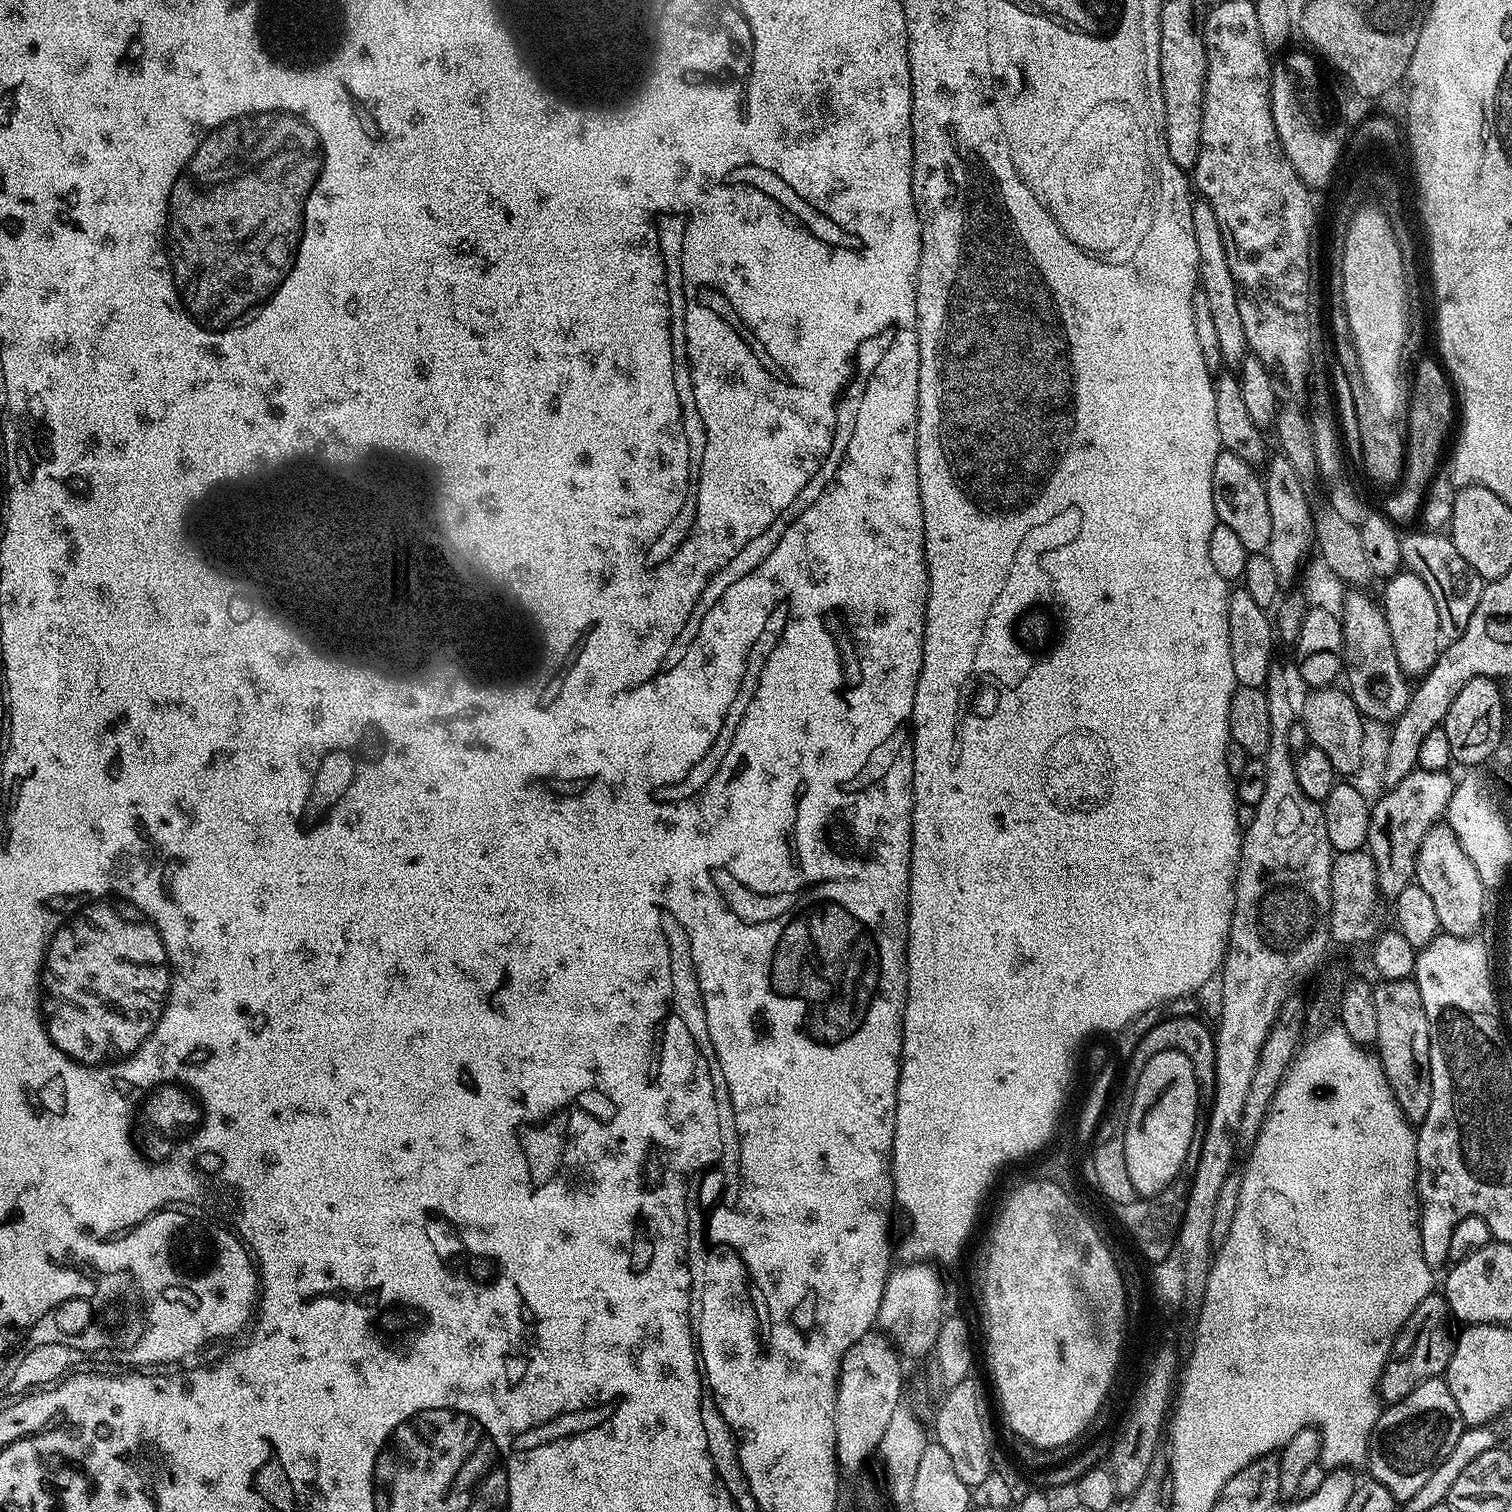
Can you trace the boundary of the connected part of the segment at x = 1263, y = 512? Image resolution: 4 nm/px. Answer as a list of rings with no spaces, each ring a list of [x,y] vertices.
[[[1221,451],[1214,462],[1212,475],[1212,493],[1214,494],[1214,510],[1219,523],[1230,526],[1235,536],[1246,546],[1249,554],[1264,552],[1270,542],[1270,506],[1266,502],[1264,481],[1253,465],[1247,464],[1232,452]]]

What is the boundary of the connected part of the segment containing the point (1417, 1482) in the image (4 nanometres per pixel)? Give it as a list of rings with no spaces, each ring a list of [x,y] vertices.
[[[1443,1379],[1427,1380],[1422,1382],[1406,1398],[1389,1403],[1381,1411],[1378,1422],[1372,1431],[1372,1437],[1368,1443],[1368,1459],[1366,1468],[1369,1468],[1371,1479],[1376,1480],[1397,1500],[1403,1502],[1408,1500],[1414,1494],[1418,1494],[1418,1489],[1430,1479],[1430,1474],[1454,1450],[1458,1438],[1466,1430],[1466,1425],[1462,1414],[1458,1410],[1458,1402],[1454,1402],[1454,1394],[1450,1394],[1447,1383]]]

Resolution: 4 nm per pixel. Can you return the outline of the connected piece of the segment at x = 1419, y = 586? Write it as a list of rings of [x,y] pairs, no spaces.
[[[1401,570],[1387,581],[1384,588],[1384,600],[1382,607],[1384,617],[1390,626],[1390,638],[1394,638],[1394,654],[1398,654],[1398,666],[1405,677],[1423,677],[1425,672],[1429,672],[1434,666],[1437,656],[1442,651],[1442,637],[1440,634],[1440,623],[1438,622],[1438,606],[1434,606],[1434,597],[1430,595],[1430,589],[1418,574],[1407,570]]]

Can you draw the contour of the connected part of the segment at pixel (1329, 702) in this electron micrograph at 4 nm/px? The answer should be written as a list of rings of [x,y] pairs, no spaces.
[[[1336,687],[1311,689],[1307,693],[1309,696],[1305,698],[1304,705],[1302,703],[1299,705],[1298,720],[1306,726],[1309,745],[1322,750],[1322,754],[1330,758],[1336,773],[1348,778],[1356,774],[1361,767],[1360,743],[1364,740],[1366,720],[1360,715],[1351,695],[1343,687],[1342,689]]]

